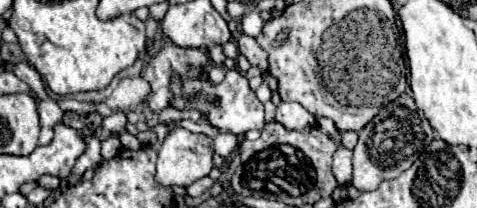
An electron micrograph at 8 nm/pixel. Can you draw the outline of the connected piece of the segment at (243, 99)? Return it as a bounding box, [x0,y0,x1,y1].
[172,69,264,135]

